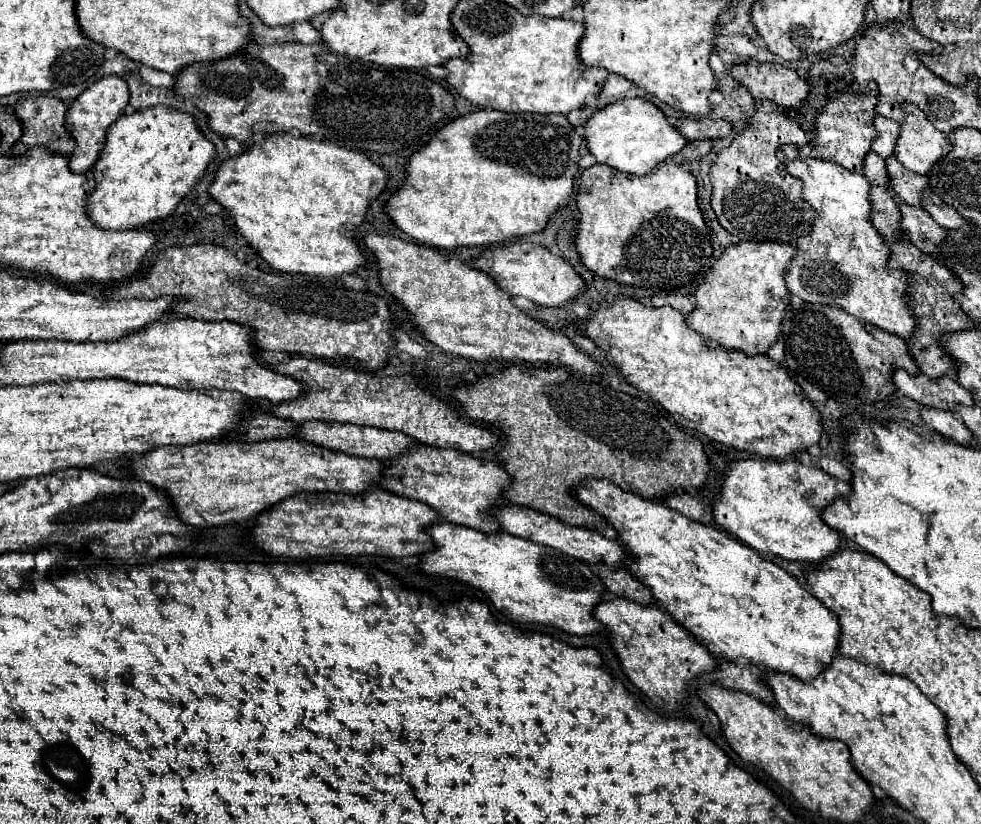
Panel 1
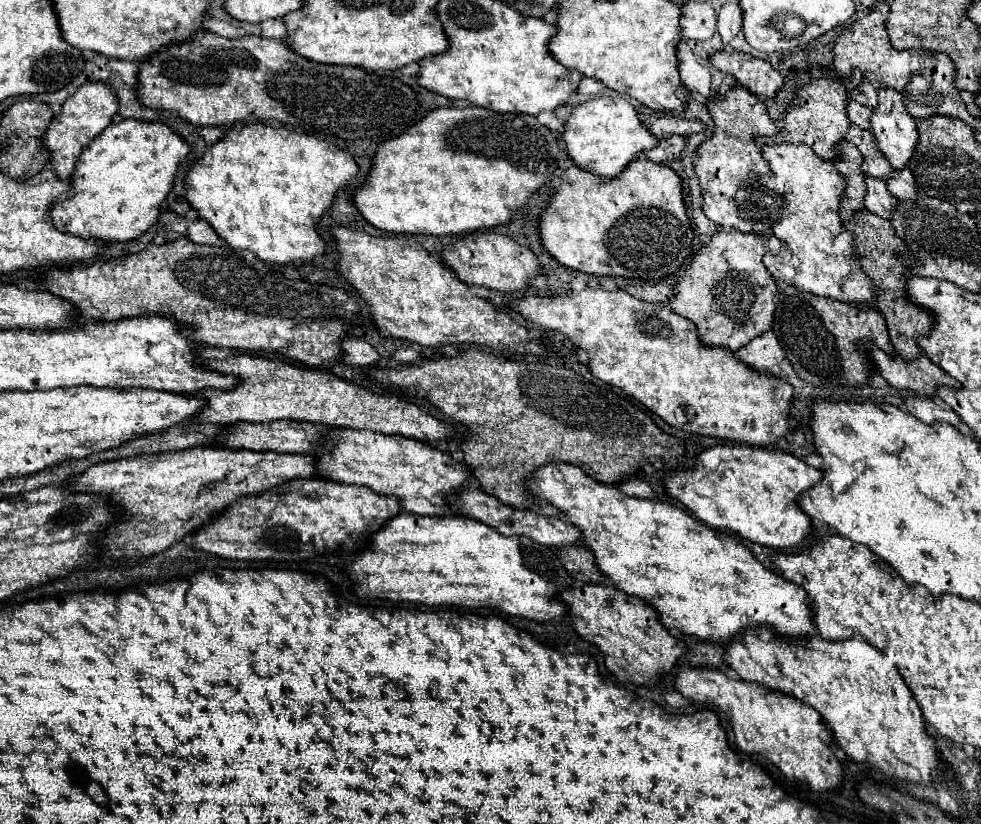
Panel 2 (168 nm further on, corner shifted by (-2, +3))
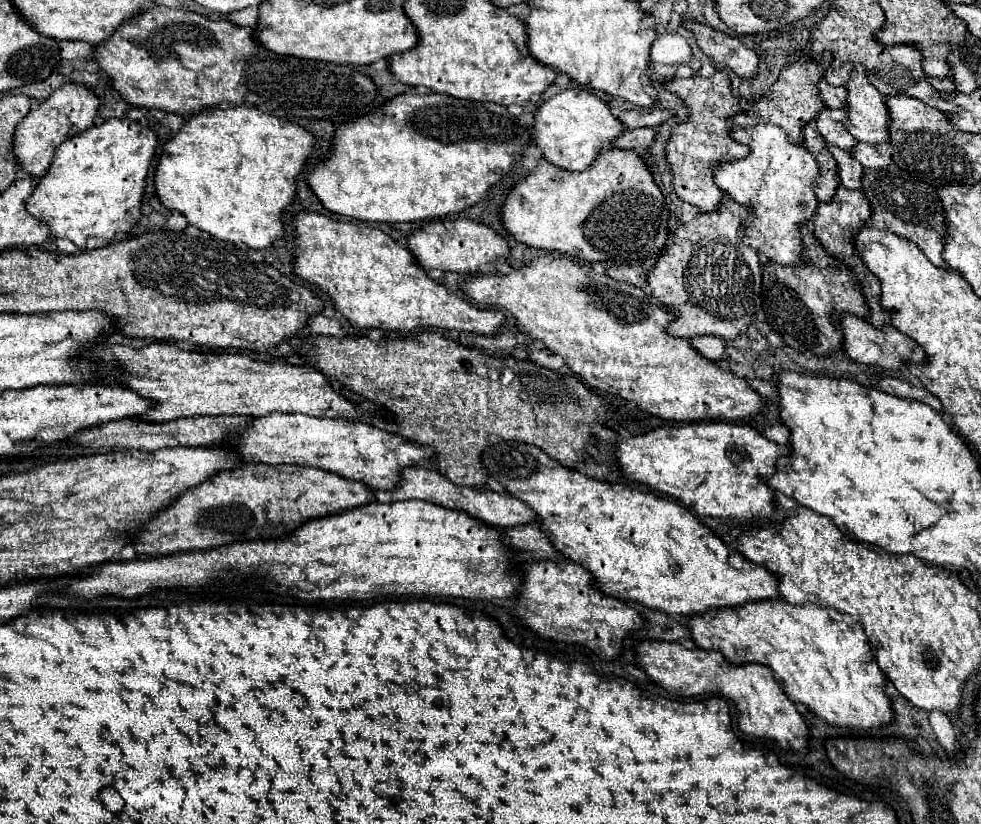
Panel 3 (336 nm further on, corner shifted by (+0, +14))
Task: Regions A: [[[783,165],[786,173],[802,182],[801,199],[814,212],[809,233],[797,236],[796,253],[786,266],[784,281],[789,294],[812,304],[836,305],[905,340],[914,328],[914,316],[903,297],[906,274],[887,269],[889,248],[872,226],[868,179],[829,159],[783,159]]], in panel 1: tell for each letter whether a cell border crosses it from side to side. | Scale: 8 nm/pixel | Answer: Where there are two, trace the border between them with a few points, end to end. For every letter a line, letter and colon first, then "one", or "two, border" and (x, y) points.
A: one

